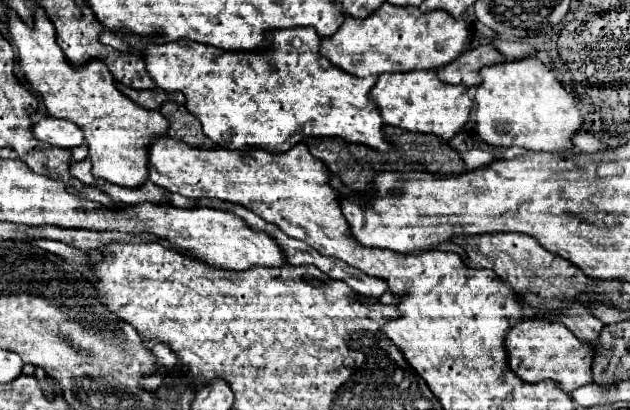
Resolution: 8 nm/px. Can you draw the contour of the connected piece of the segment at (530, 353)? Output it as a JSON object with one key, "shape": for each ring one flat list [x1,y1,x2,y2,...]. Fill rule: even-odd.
{"shape":[[524,319,516,323,504,339,508,367,528,383,538,383,544,379,556,381,566,393,592,381,592,349,574,337,562,323,548,319]]}

